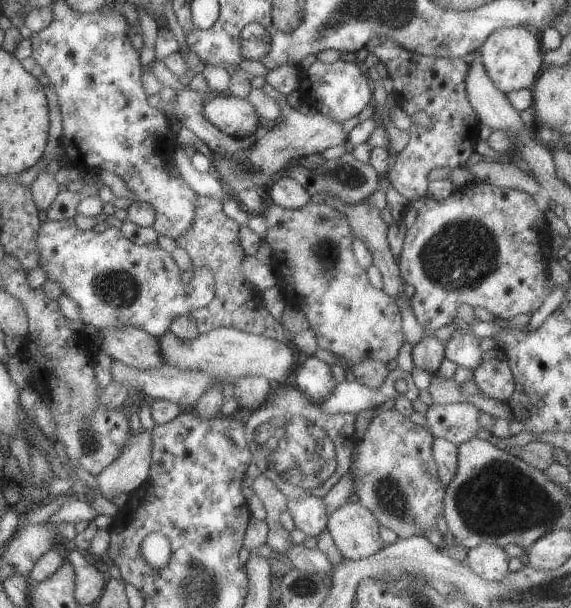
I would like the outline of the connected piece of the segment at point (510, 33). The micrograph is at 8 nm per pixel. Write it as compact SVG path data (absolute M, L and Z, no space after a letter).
M524 25L493 30L480 44L479 52L482 65L493 86L504 95L511 91L529 88L535 82L543 60L543 48L538 33Z

